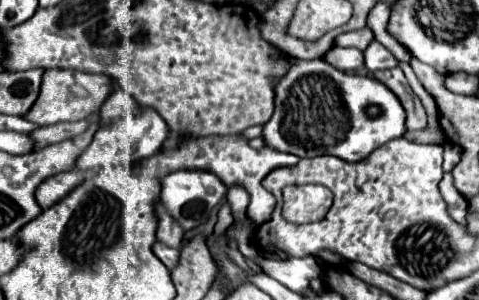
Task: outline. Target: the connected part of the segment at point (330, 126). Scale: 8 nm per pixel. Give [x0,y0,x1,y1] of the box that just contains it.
[264,55,406,161]

